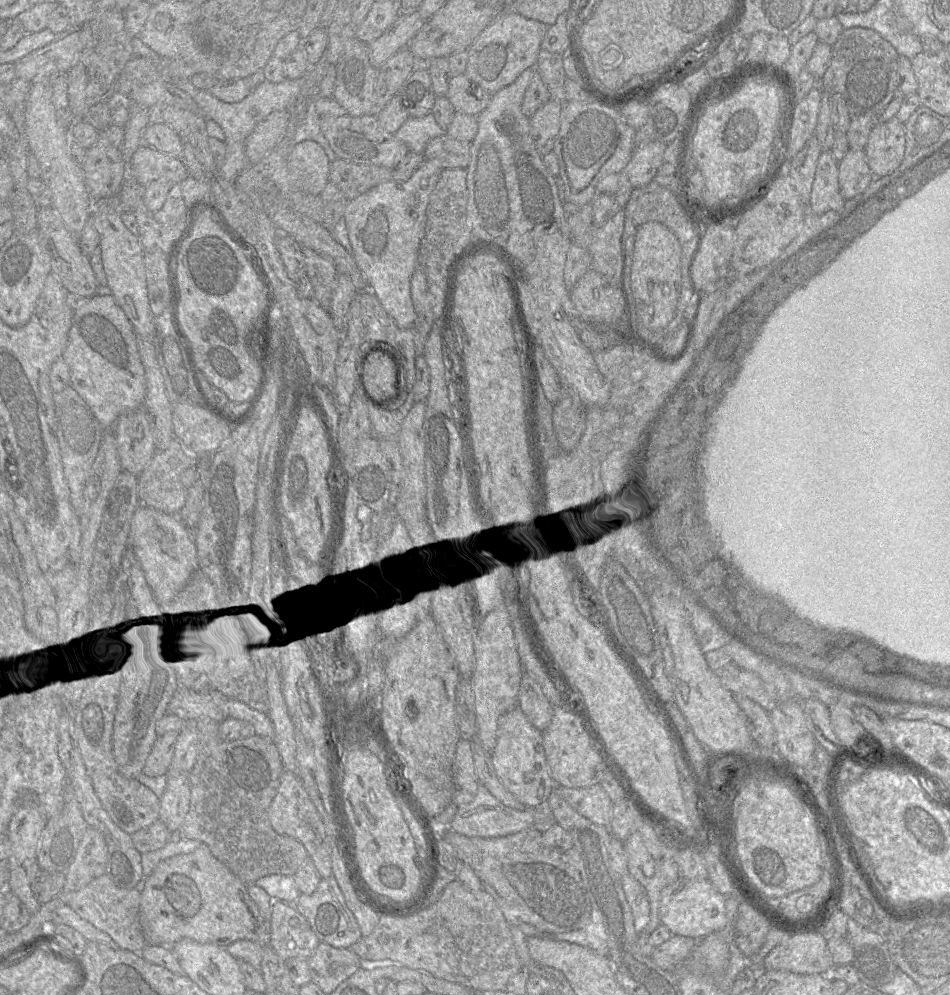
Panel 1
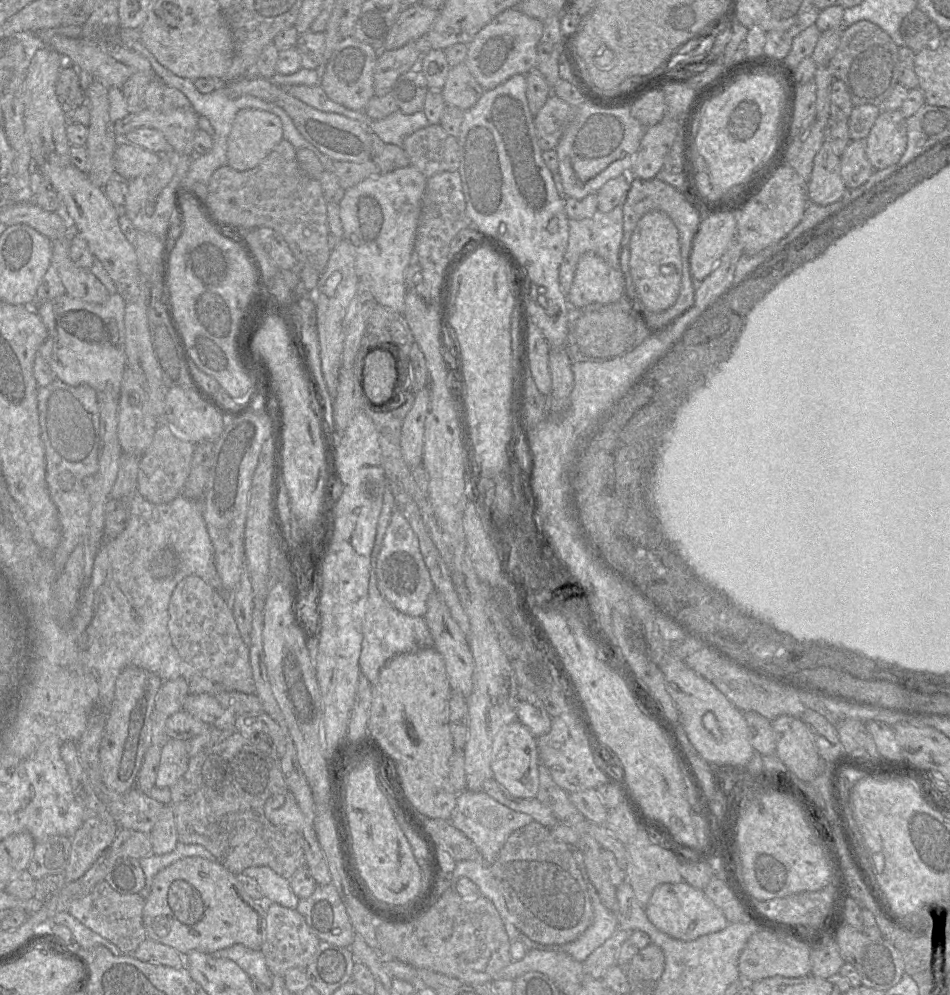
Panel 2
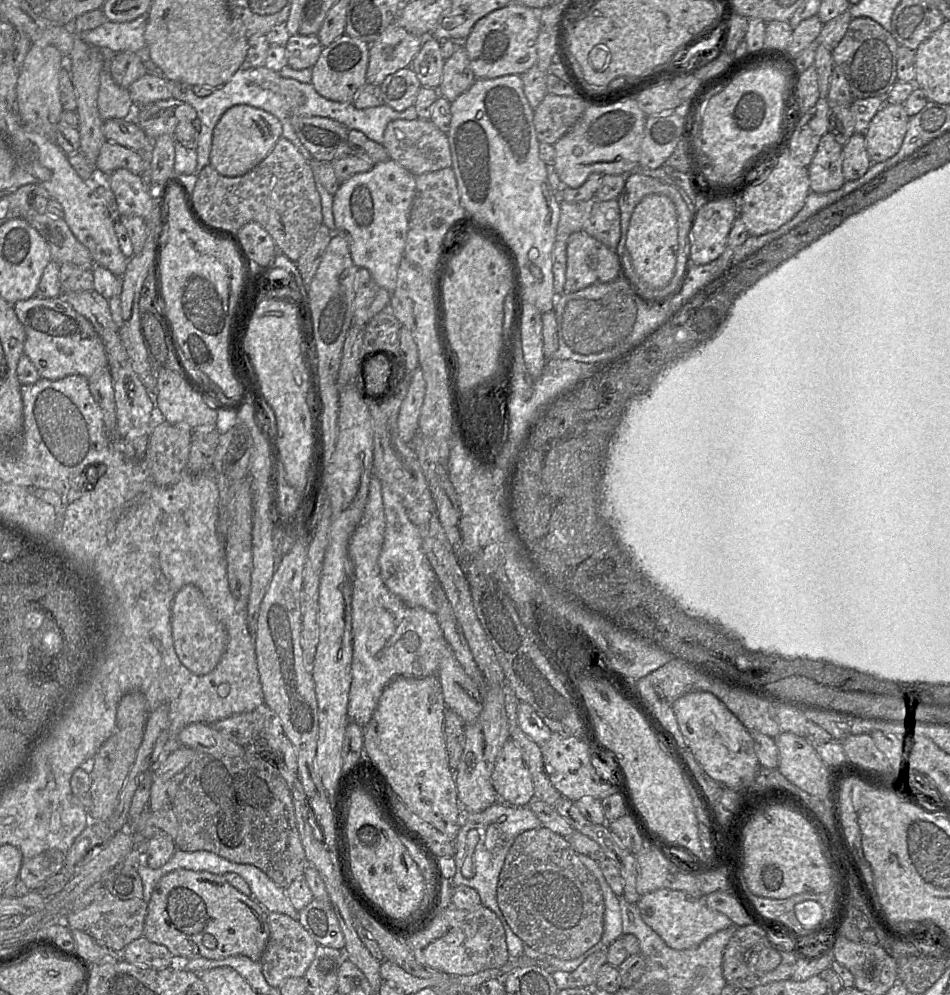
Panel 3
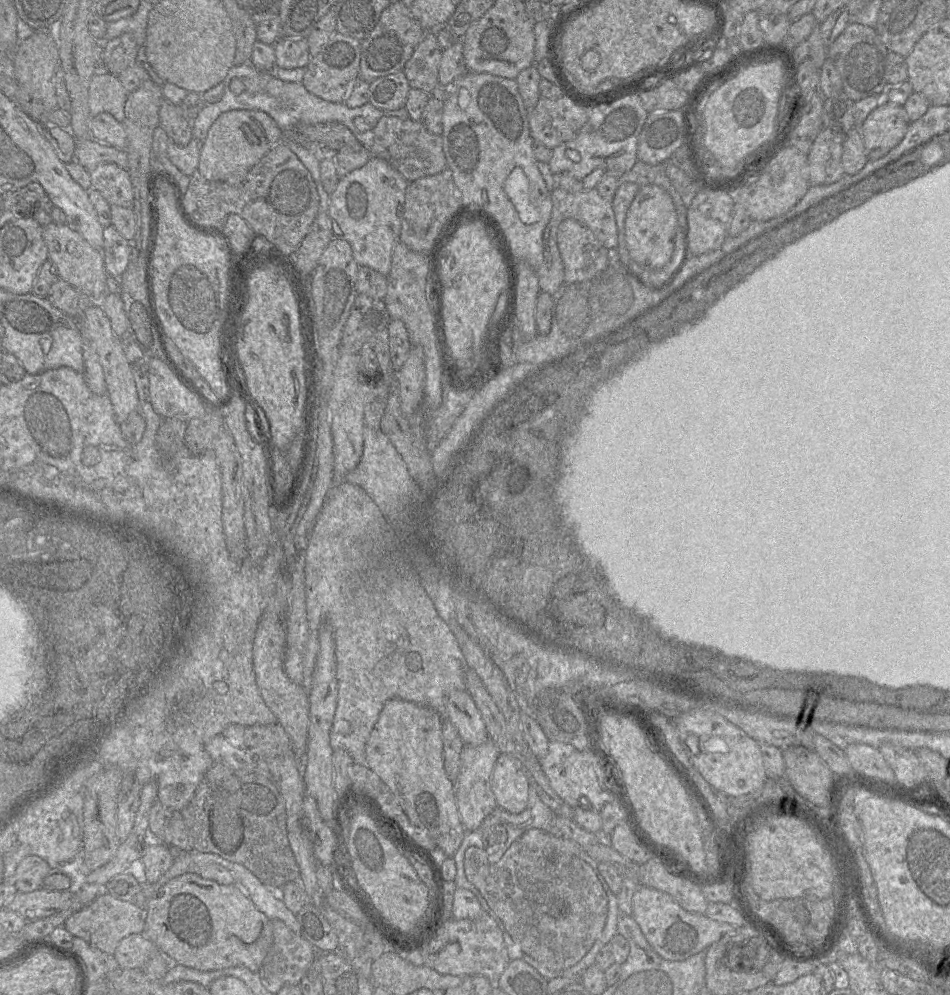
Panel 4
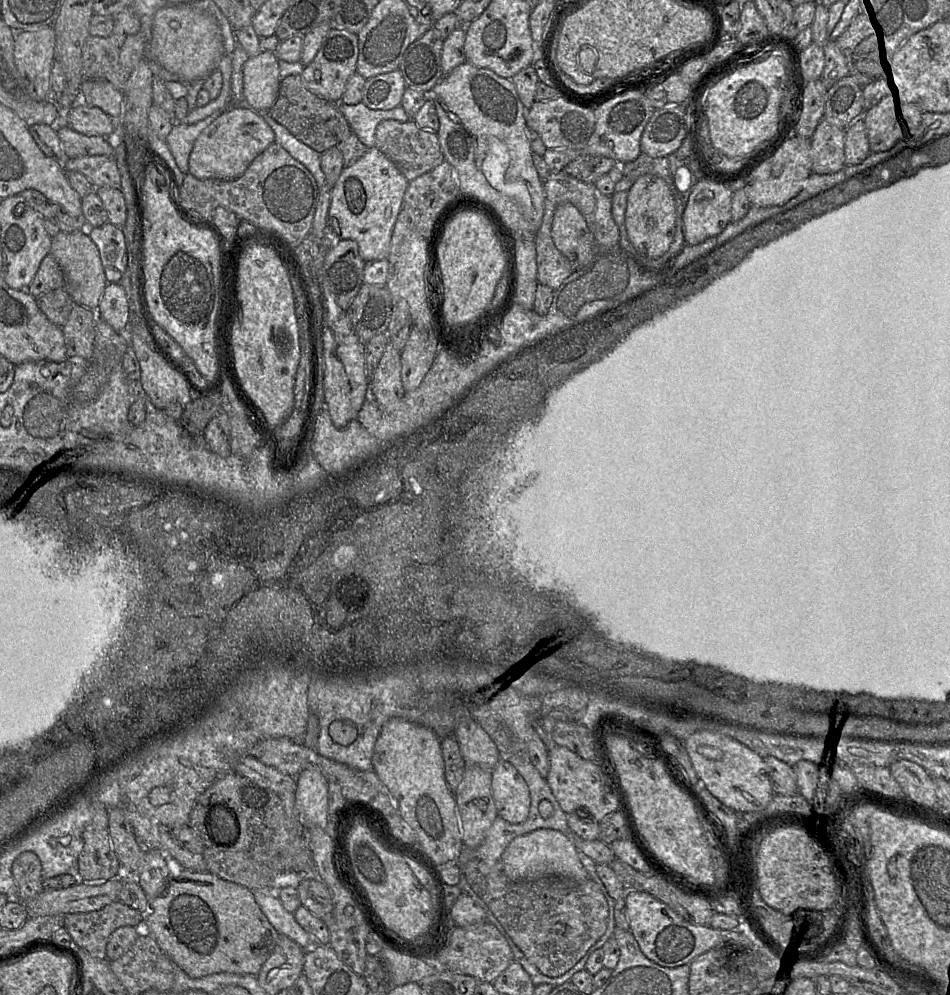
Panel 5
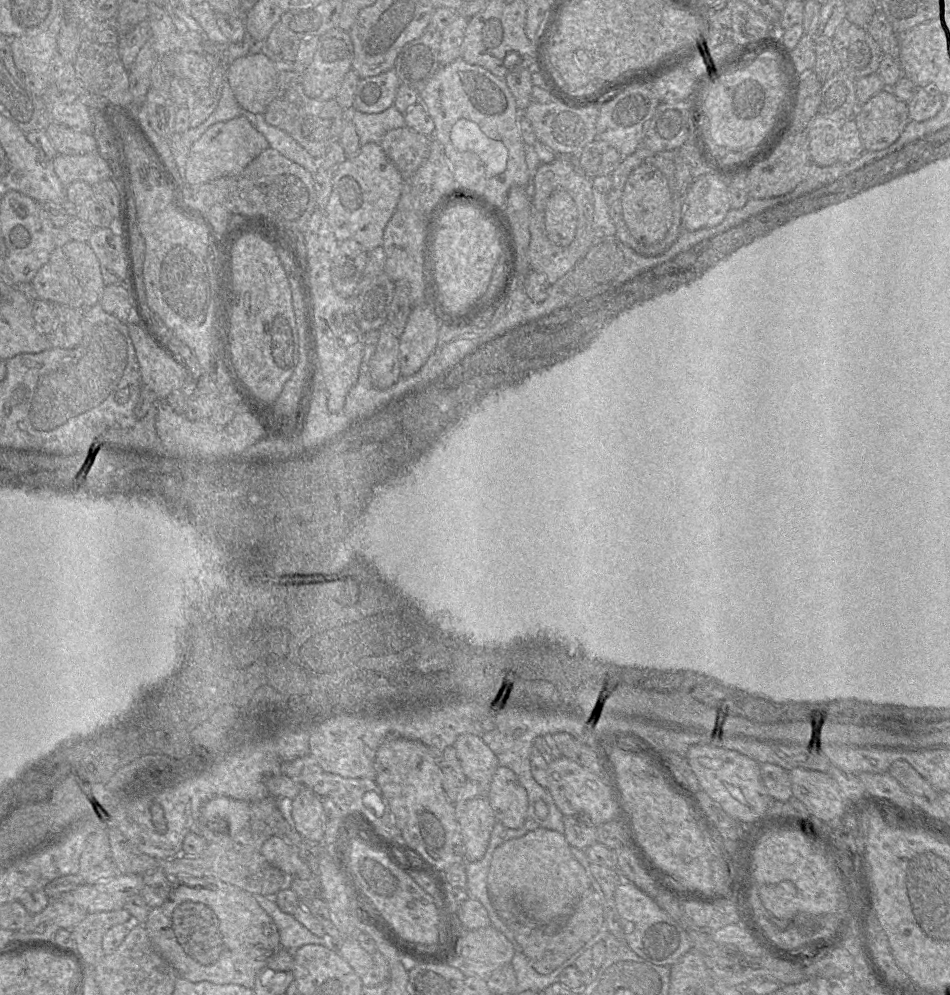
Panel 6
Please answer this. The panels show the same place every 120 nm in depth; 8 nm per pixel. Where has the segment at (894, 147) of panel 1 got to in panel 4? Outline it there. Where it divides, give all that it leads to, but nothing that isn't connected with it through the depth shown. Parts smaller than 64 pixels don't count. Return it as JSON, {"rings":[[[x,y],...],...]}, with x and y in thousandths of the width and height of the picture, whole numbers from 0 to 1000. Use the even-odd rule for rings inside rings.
{"rings":[[[929,103],[905,127],[914,161],[933,156],[951,140],[958,124],[951,106]]]}

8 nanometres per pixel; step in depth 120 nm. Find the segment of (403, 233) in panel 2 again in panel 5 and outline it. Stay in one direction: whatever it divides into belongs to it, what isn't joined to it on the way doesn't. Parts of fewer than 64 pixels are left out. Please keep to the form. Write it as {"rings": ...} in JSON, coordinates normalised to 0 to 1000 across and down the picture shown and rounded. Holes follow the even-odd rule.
{"rings":[[[396,148],[387,149],[373,165],[362,168],[347,193],[346,226],[355,240],[373,241],[384,263],[408,261],[414,229],[429,183],[414,163]]]}

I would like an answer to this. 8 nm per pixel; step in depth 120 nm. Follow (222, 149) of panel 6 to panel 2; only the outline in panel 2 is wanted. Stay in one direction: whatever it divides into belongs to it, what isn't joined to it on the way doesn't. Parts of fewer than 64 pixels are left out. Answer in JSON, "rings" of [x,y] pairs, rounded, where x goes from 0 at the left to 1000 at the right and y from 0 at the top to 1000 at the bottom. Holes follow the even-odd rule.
{"rings":[[[269,110],[253,111],[239,141],[239,166],[249,172],[271,168],[298,140],[297,123],[288,115]]]}

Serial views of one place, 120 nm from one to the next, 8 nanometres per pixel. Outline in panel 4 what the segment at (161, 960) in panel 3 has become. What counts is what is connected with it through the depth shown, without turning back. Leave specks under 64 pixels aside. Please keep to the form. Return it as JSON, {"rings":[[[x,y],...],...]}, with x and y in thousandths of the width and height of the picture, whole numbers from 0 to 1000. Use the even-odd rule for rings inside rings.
{"rings":[[[138,939],[128,944],[119,959],[126,973],[149,973],[168,955],[151,939]]]}

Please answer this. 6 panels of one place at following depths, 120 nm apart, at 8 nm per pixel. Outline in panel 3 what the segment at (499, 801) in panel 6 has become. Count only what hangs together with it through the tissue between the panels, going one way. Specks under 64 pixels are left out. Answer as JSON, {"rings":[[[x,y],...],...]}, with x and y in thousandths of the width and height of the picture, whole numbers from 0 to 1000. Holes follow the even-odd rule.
{"rings":[[[536,742],[520,769],[518,789],[528,805],[540,811],[555,810],[562,802],[561,785],[548,754]]]}

